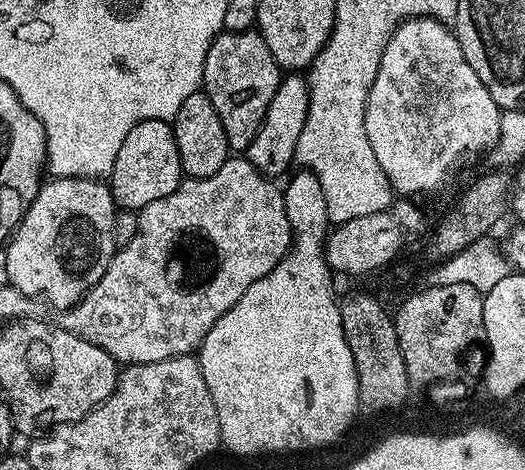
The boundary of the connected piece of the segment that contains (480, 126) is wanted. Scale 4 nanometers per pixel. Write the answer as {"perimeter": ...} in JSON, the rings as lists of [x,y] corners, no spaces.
{"perimeter":[[[417,17],[404,20],[396,28],[382,53],[364,124],[370,149],[374,149],[374,157],[378,157],[378,165],[382,165],[382,173],[386,173],[393,192],[400,197],[420,197],[416,195],[423,191],[438,190],[451,177],[463,155],[487,152],[499,141],[501,114],[501,107],[490,97],[490,89],[470,69],[470,61],[466,61],[466,53],[458,45],[455,30],[439,19]]]}

